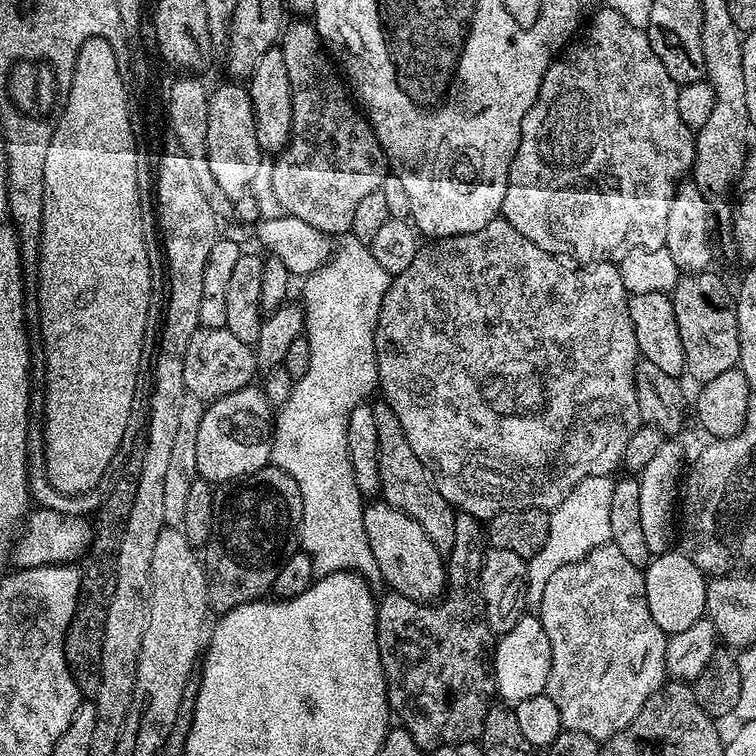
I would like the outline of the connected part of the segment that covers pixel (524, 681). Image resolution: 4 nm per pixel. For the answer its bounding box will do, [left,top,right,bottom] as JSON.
[492,615,551,702]

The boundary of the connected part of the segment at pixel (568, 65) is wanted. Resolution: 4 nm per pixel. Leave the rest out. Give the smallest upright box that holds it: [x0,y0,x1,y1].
[502,6,696,266]

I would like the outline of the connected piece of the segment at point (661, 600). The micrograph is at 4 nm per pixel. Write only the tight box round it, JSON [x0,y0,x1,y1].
[643,550,708,634]

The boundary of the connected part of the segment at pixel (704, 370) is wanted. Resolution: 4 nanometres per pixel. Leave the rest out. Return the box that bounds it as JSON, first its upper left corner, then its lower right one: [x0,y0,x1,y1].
[671,274,740,382]

